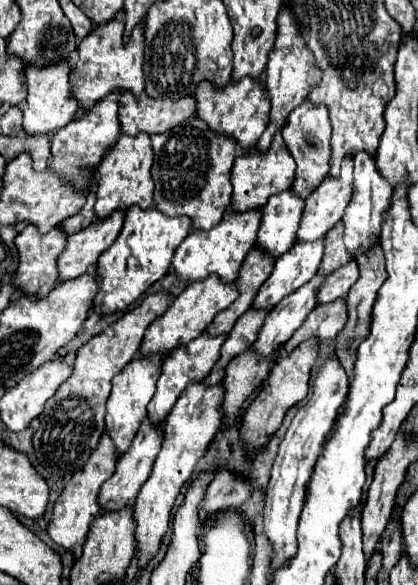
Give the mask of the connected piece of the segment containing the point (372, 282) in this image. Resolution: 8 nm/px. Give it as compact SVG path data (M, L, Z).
M374 248L374 252L360 252L358 254L358 268L360 268L360 278L358 282L350 288L348 296L346 296L346 308L348 308L348 322L346 326L338 332L334 339L334 347L336 356L340 359L348 380L354 378L354 362L360 342L368 336L370 332L370 322L372 322L372 308L374 302L378 298L378 290L386 280L386 270L384 270L384 256L382 256L382 248Z

